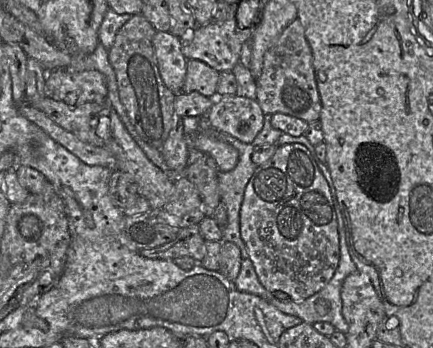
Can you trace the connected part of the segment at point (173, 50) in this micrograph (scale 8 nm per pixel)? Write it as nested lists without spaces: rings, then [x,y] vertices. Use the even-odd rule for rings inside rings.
[[[156,31],[153,47],[164,84],[179,94],[185,82],[188,61],[182,52],[182,39],[170,32]]]

